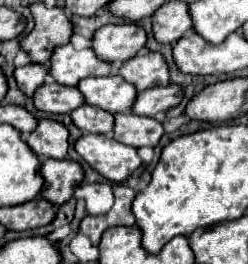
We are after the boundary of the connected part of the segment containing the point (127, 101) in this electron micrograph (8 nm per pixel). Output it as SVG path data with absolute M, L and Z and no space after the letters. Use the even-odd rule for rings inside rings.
M102 76L102 78L84 78L78 84L86 102L116 112L132 112L138 90L134 84L128 84L122 76Z

